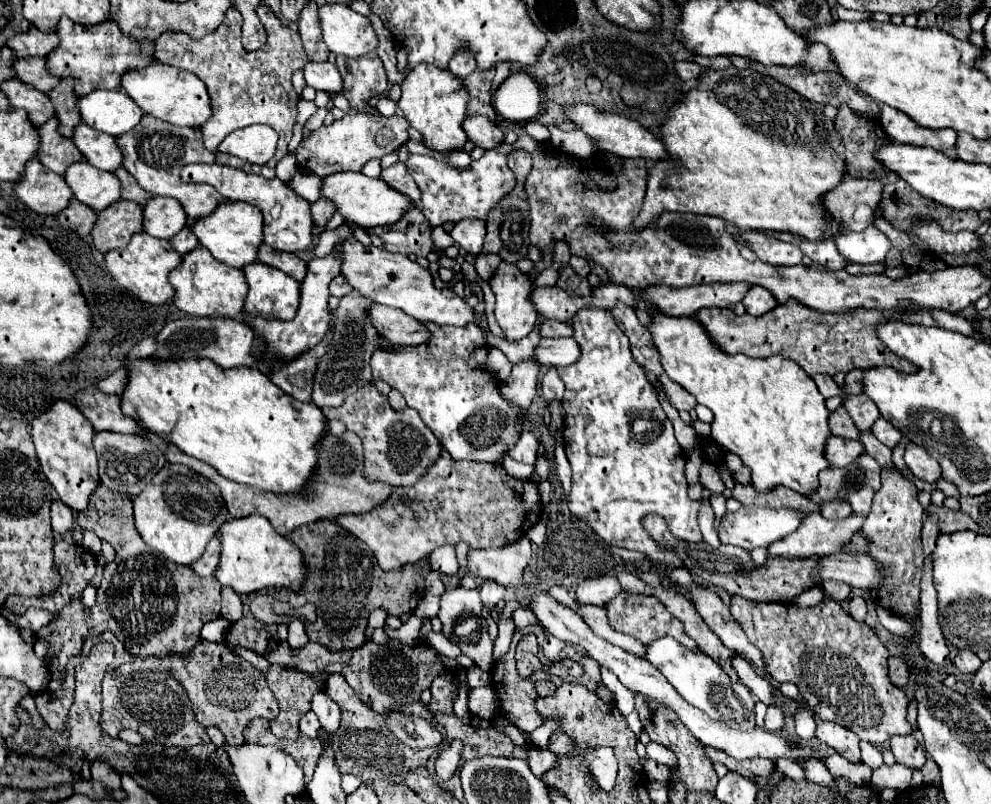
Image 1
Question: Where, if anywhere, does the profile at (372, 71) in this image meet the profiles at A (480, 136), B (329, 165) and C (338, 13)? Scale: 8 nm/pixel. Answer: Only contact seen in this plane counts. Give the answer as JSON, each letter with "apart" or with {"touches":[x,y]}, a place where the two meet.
{"A":"apart","B":{"touches":[363,110]},"C":{"touches":[355,57]}}

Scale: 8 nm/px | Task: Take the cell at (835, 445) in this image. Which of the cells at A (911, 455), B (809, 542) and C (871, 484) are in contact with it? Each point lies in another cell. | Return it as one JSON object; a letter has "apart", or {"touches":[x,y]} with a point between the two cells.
{"A":"apart","B":"apart","C":{"touches":[838,466]}}

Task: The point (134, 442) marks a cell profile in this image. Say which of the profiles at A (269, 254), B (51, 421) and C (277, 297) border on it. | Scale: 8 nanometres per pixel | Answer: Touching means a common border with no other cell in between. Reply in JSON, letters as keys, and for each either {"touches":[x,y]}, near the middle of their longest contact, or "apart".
{"A":"apart","B":{"touches":[96,459]},"C":"apart"}

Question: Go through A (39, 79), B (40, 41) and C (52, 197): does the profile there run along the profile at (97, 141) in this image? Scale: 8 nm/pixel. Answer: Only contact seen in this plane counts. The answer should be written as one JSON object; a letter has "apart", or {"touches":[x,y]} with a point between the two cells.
{"A":"apart","B":"apart","C":"apart"}

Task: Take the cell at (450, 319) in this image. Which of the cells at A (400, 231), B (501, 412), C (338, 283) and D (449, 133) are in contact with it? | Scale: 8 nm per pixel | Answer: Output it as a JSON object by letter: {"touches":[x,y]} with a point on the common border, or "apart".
{"A":{"touches":[390,251]},"B":{"touches":[449,325]},"C":{"touches":[347,280]},"D":"apart"}

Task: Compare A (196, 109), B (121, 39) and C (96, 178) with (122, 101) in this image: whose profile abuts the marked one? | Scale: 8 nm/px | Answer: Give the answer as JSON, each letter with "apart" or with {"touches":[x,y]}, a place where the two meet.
{"A":{"touches":[133,100]},"B":{"touches":[99,89]},"C":"apart"}

